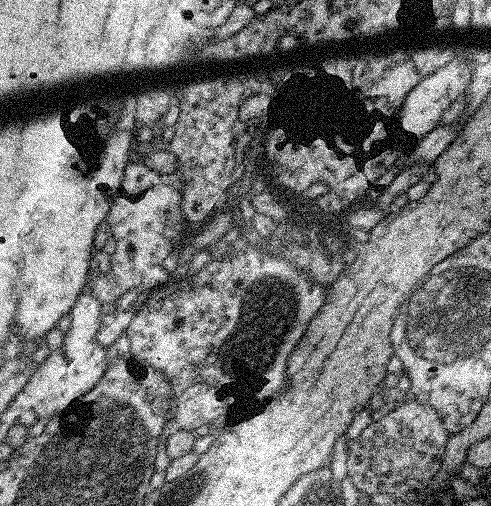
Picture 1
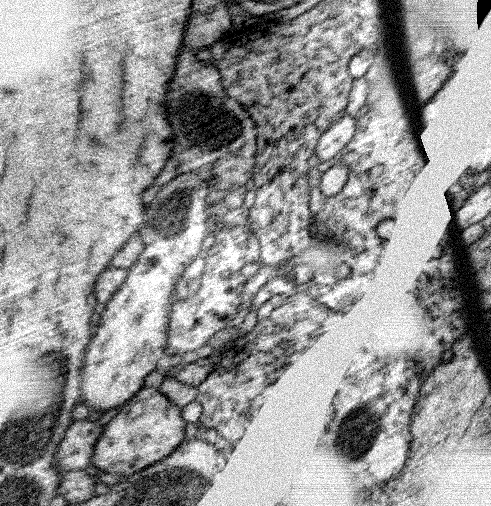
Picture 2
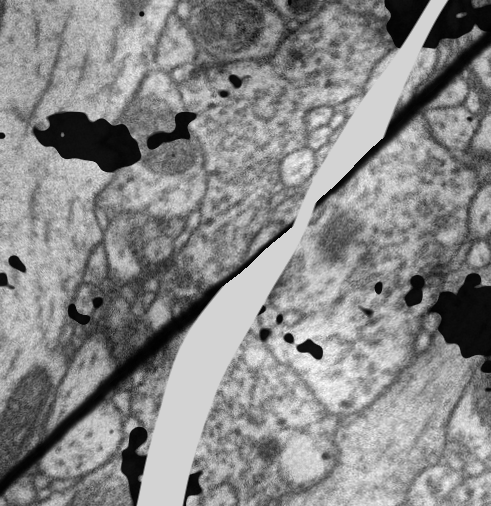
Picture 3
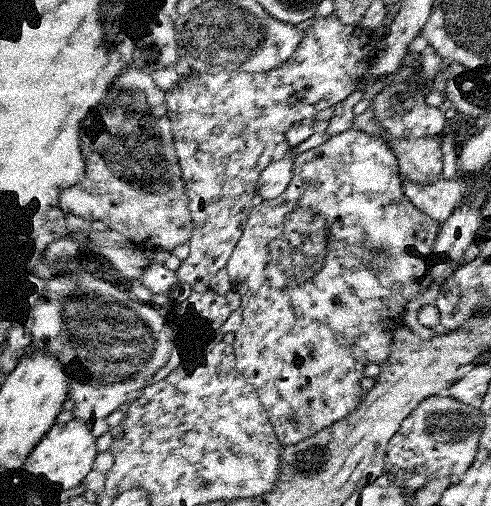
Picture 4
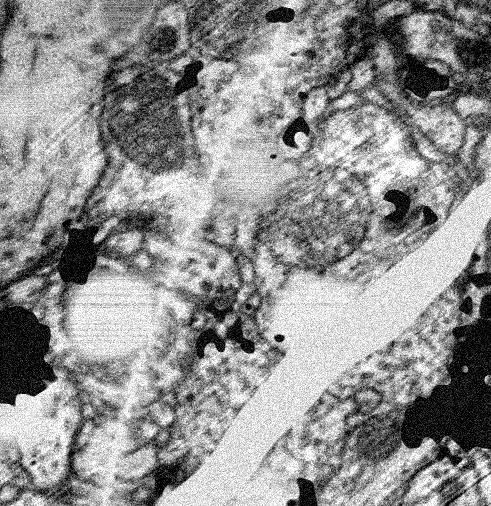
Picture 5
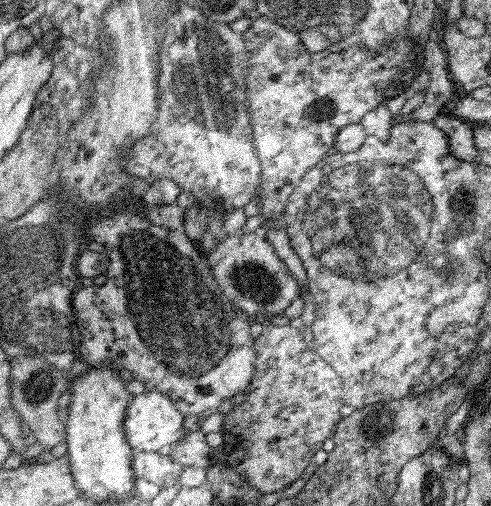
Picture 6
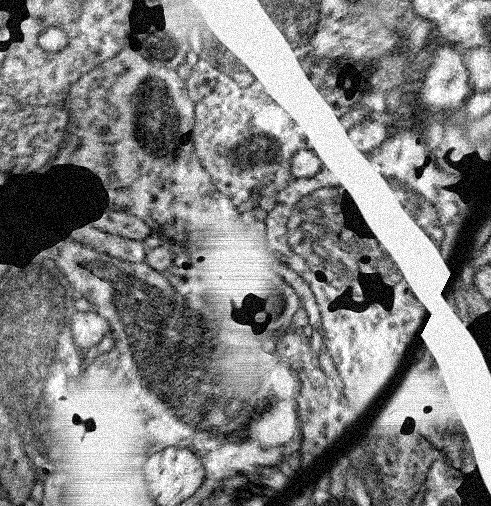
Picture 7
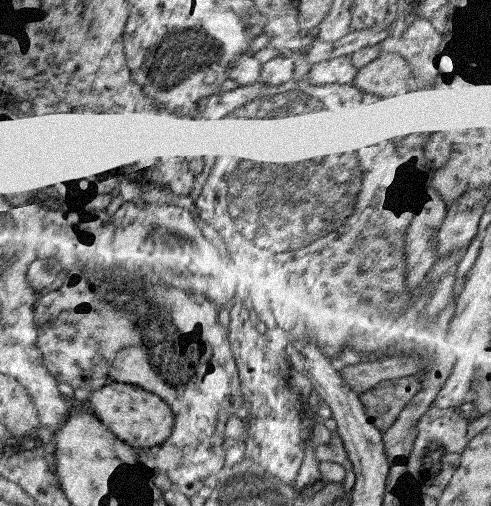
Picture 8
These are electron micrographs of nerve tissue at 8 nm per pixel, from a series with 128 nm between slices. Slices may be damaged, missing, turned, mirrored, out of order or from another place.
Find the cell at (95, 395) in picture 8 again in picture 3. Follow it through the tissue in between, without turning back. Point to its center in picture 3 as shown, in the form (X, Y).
(88, 438)

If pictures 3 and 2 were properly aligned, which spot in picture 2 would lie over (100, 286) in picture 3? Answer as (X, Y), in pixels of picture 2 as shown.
(131, 262)

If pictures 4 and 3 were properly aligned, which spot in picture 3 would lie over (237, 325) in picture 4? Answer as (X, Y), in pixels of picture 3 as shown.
(264, 322)

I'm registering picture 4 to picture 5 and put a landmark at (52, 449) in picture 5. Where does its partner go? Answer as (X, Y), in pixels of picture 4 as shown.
(17, 453)

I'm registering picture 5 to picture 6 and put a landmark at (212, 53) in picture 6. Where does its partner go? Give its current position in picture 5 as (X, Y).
(154, 86)

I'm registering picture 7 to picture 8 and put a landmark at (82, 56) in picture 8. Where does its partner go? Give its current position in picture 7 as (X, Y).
(147, 146)

